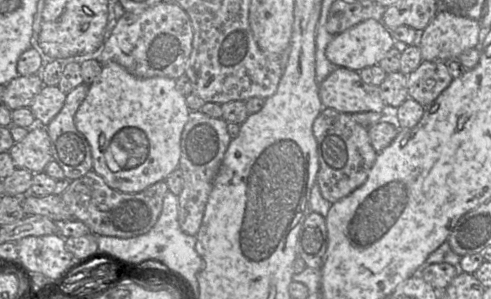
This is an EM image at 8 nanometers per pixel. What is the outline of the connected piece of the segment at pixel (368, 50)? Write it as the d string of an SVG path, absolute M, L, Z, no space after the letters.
M368 19L337 34L326 47L326 58L336 67L360 71L378 65L394 47L382 21Z

